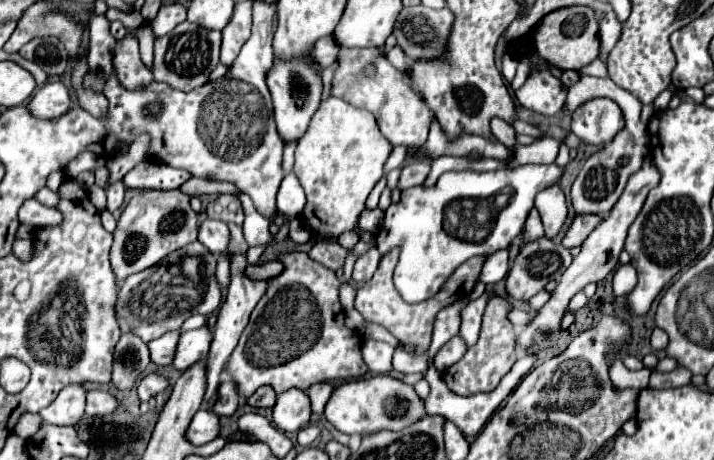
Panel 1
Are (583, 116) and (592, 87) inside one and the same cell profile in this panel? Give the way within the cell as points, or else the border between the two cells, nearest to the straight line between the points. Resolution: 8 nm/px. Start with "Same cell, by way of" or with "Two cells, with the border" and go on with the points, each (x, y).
Two cells, with the border (572, 115), (581, 104), (598, 97), (610, 98), (613, 102), (616, 102), (616, 105), (619, 105), (624, 116), (624, 128), (611, 142), (597, 149)

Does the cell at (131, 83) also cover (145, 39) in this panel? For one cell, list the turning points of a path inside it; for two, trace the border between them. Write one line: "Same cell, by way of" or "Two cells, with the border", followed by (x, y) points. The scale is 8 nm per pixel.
Two cells, with the border (135, 31), (136, 37), (138, 38), (141, 62), (149, 70), (152, 70)

